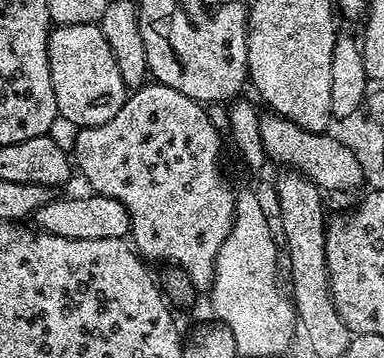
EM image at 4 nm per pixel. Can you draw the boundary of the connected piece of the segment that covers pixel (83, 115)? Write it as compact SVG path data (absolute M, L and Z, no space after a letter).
M98 24L93 25L55 25L47 35L49 51L49 75L53 79L53 95L57 95L59 117L62 120L80 127L90 127L109 123L117 111L126 103L129 90L121 79L121 71L117 71L117 59L113 59L113 51L109 43L105 43L105 35Z

